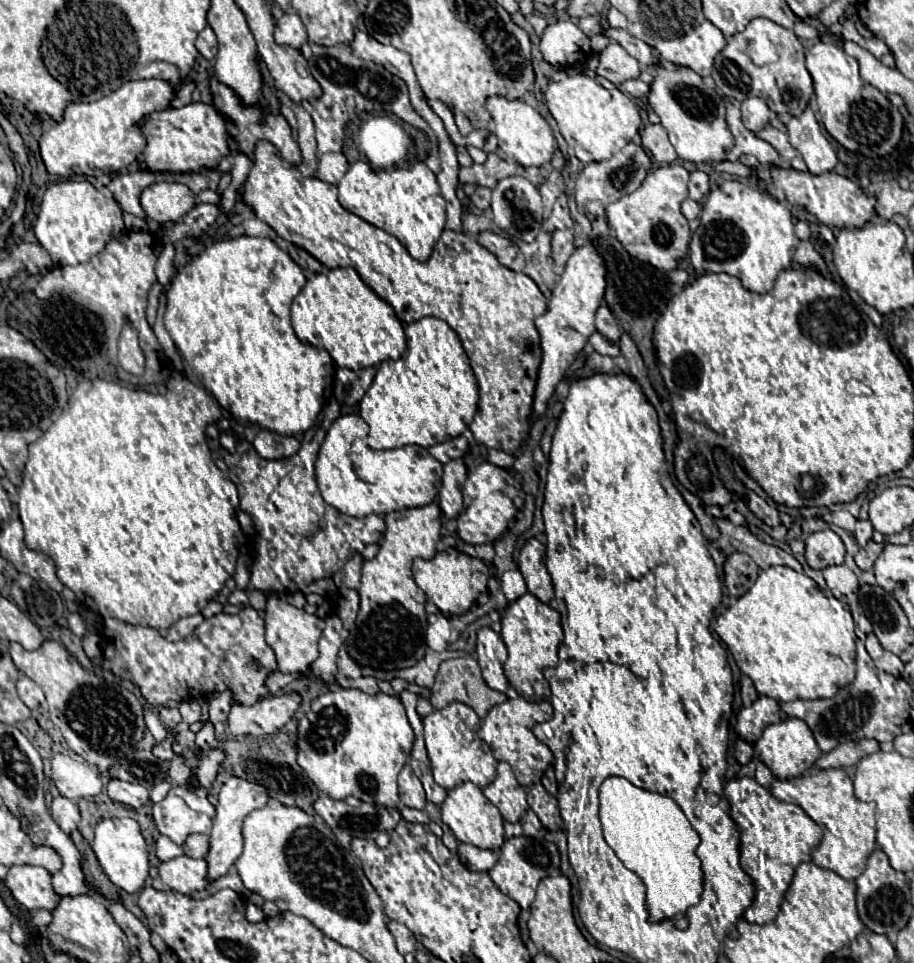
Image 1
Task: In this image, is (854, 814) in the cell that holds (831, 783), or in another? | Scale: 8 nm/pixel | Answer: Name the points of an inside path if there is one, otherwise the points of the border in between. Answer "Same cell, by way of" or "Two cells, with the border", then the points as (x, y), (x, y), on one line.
Same cell, by way of (840, 798)

